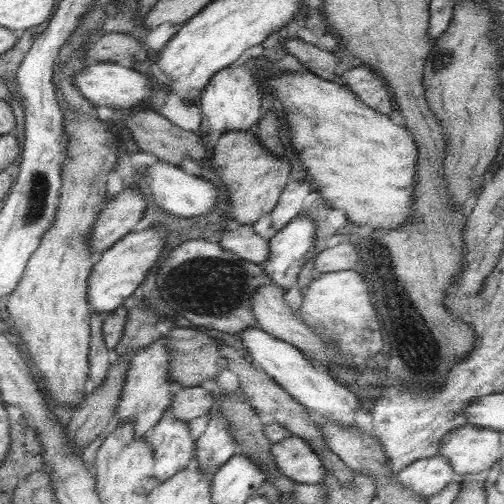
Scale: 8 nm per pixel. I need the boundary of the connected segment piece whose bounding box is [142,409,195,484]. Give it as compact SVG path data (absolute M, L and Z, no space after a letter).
M168 409L142 438L152 450L153 483L163 483L190 466L195 458L194 440L189 437L187 423L173 418Z

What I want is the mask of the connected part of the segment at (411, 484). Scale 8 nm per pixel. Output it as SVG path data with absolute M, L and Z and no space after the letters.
M433 455L411 462L395 476L395 479L405 490L426 499L437 494L454 477L445 458Z

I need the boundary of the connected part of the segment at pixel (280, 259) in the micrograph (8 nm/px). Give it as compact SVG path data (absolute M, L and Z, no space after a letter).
M304 214L294 216L268 240L267 258L258 264L269 282L283 292L295 284L303 263L313 254L314 224Z

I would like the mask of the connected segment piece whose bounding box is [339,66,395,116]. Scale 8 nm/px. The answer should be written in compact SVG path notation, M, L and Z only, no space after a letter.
M357 66L346 70L341 74L339 82L377 114L388 116L394 109L395 104L385 83L368 67Z

